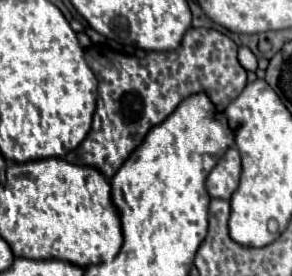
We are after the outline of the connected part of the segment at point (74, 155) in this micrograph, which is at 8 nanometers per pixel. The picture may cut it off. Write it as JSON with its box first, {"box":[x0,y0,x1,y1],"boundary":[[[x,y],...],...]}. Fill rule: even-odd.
{"box":[65,28,247,178],"boundary":[[[189,28],[177,50],[149,52],[145,58],[125,56],[105,46],[89,46],[85,50],[85,60],[99,80],[99,96],[105,102],[113,132],[97,144],[105,146],[105,150],[83,150],[79,144],[79,148],[71,150],[65,160],[95,166],[107,178],[113,178],[119,166],[143,142],[149,128],[163,122],[183,98],[207,90],[217,108],[225,110],[247,84],[247,70],[239,64],[237,50],[239,46],[227,34],[213,28]]]}

